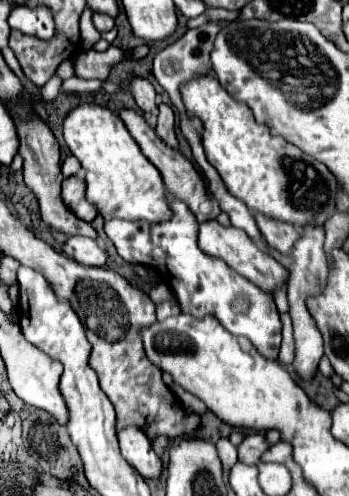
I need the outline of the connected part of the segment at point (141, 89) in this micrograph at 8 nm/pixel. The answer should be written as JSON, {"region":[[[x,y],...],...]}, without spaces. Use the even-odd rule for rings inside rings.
{"region":[[[133,77],[133,79],[129,81],[129,93],[133,95],[135,103],[139,105],[139,109],[141,109],[143,113],[151,113],[151,111],[157,109],[157,103],[155,103],[157,93],[155,93],[153,85],[151,85],[147,79],[143,79],[143,77]]]}

